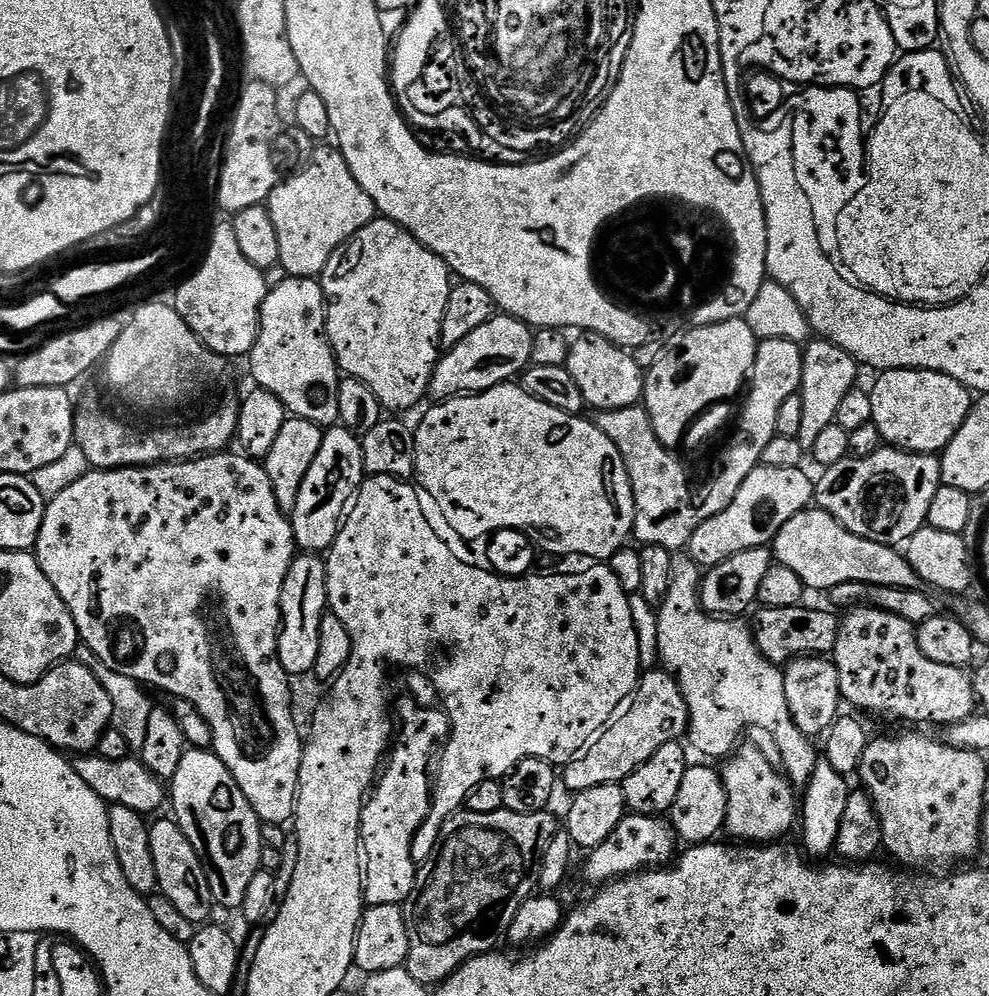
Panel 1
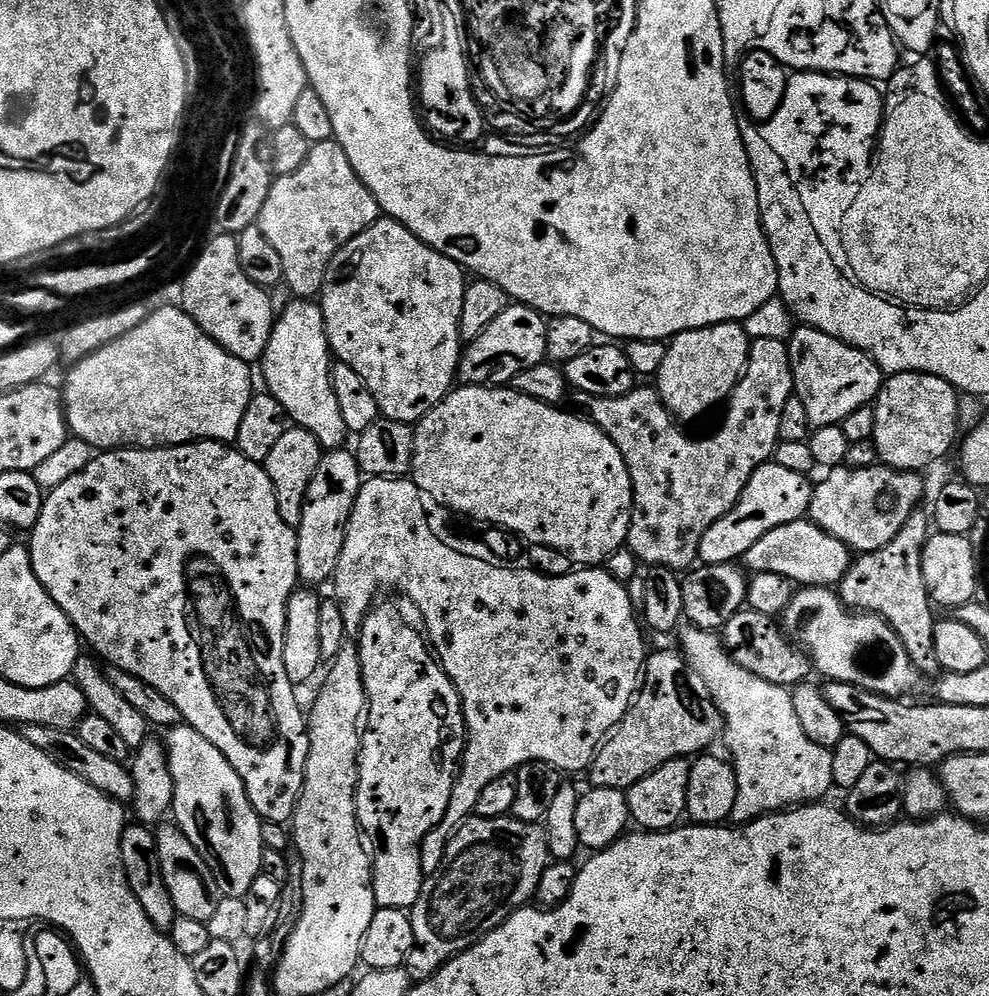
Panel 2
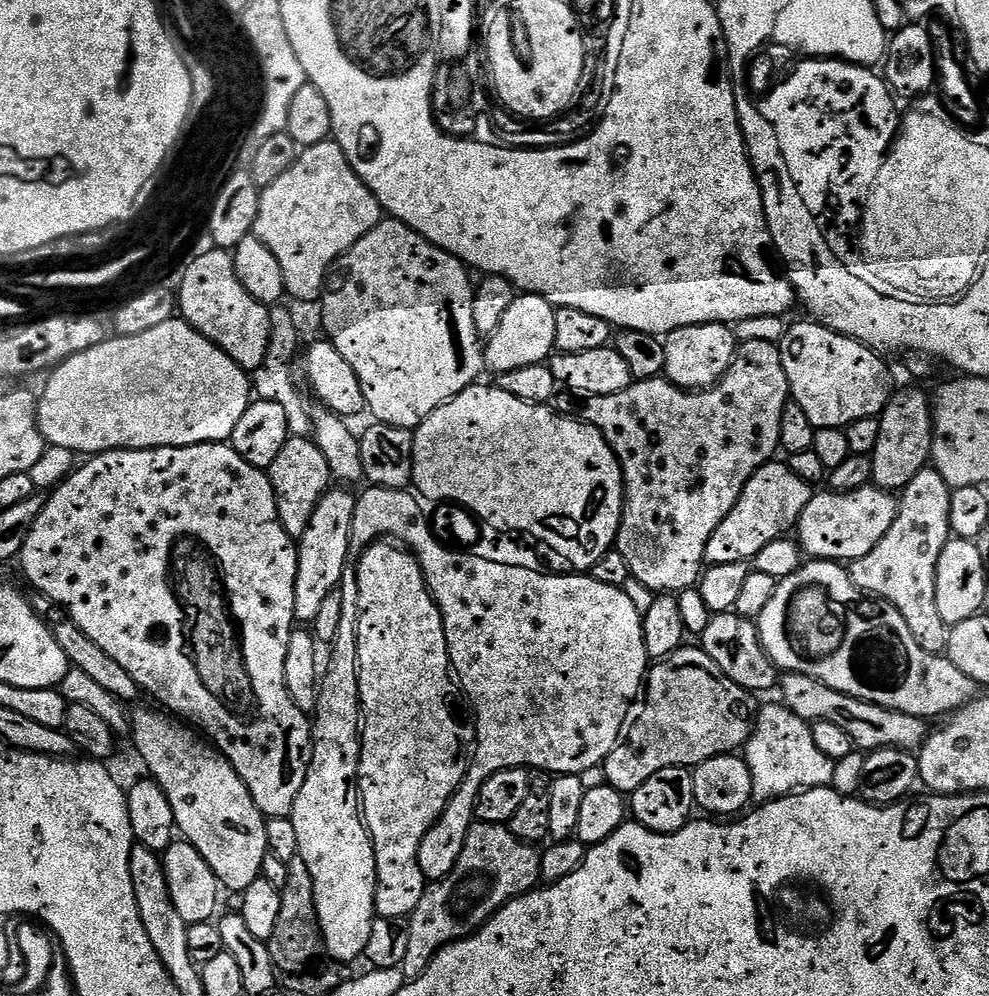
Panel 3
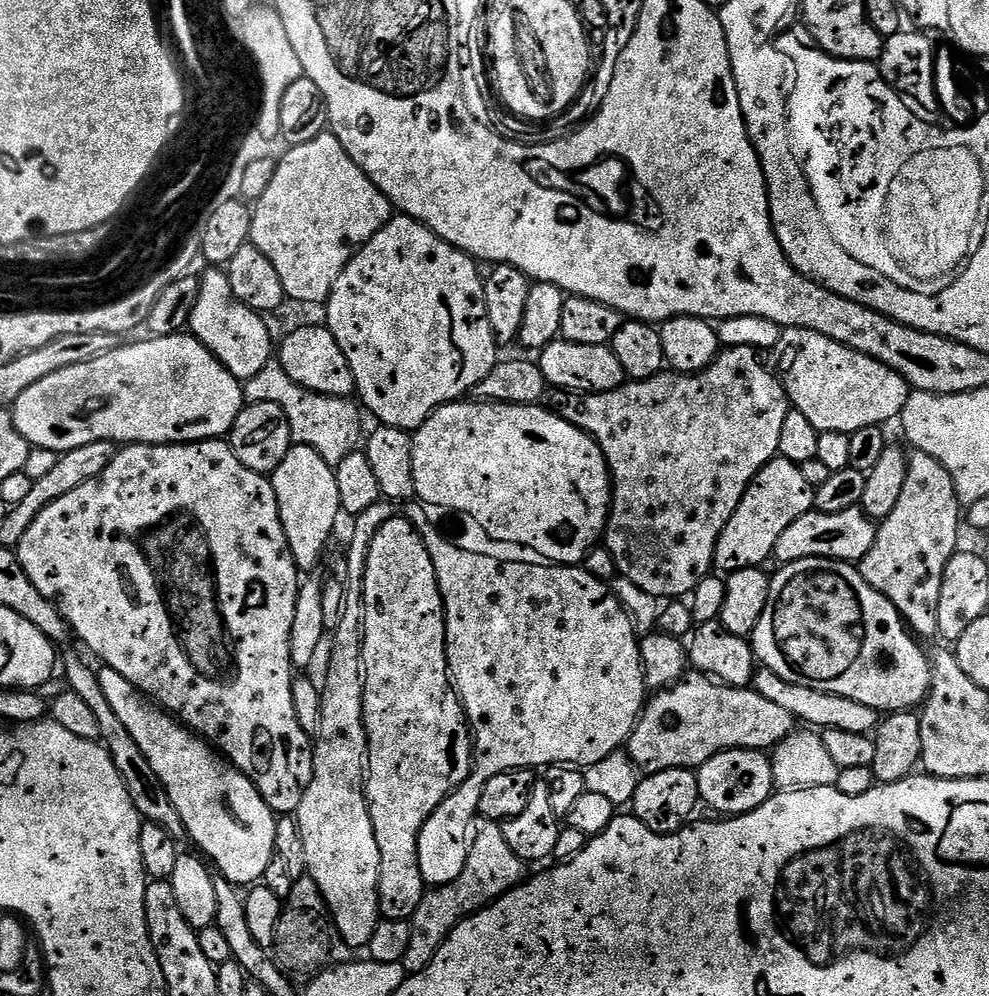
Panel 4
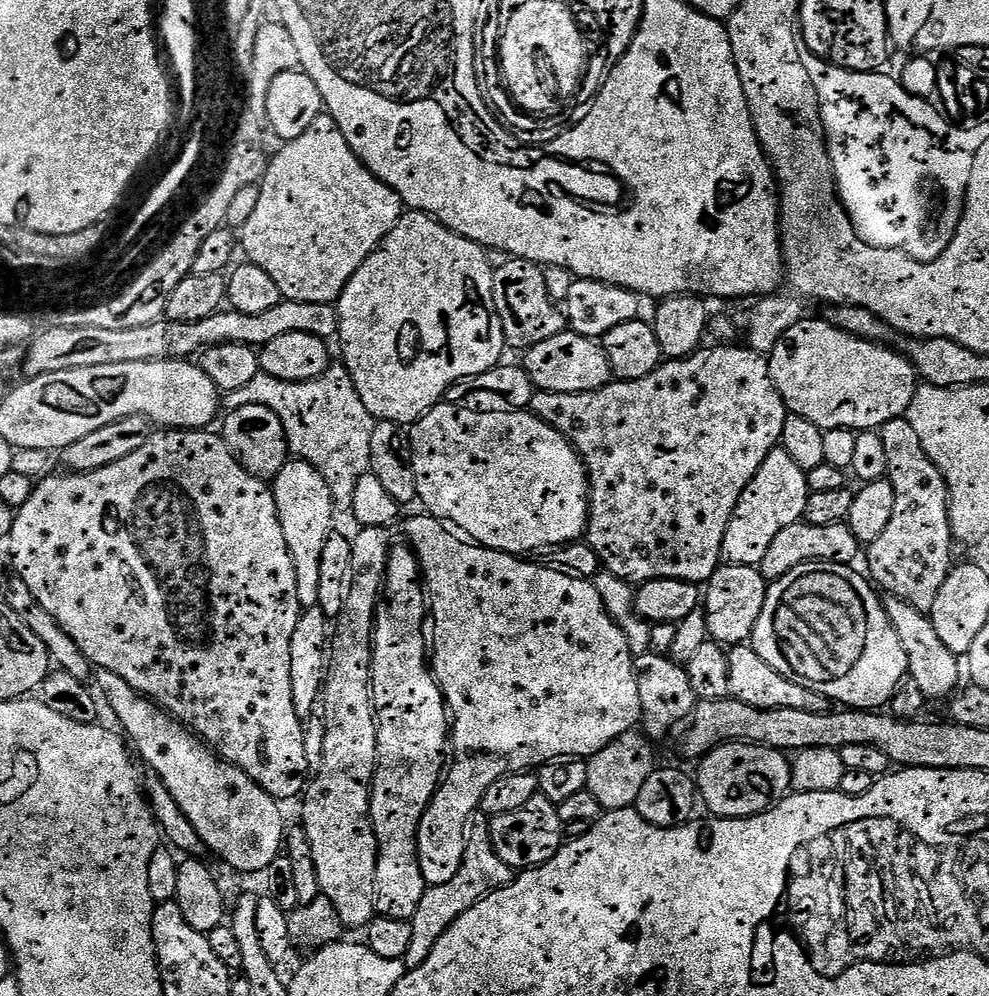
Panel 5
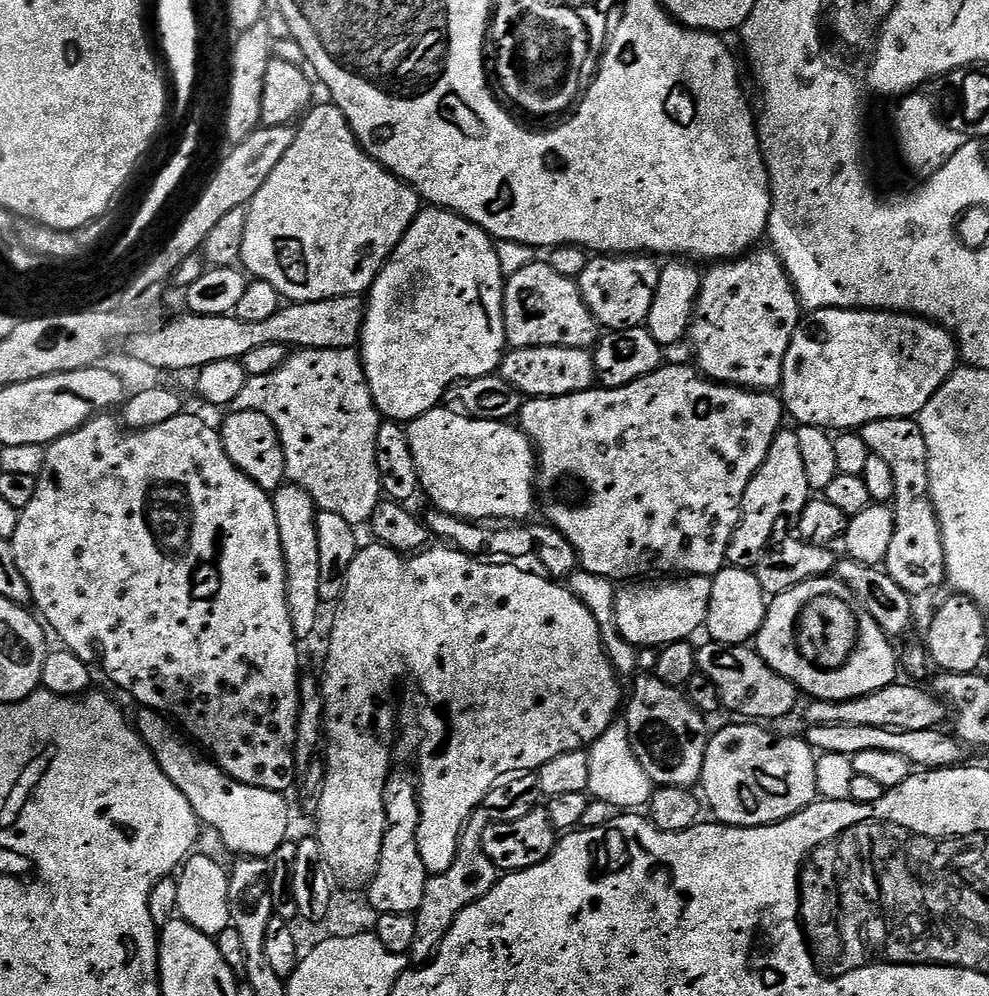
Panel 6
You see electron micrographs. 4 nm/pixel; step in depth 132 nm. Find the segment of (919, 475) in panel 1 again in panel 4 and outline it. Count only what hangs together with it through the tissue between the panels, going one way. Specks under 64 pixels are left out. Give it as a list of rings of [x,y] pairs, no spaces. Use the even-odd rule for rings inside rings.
[[[863,508],[842,510],[842,514],[826,514],[815,510],[802,514],[786,530],[782,530],[782,538],[778,538],[775,559],[780,559],[781,565],[793,564],[802,558],[817,556],[827,560],[843,560],[845,562],[859,562],[874,546],[877,525],[872,517],[864,513]]]

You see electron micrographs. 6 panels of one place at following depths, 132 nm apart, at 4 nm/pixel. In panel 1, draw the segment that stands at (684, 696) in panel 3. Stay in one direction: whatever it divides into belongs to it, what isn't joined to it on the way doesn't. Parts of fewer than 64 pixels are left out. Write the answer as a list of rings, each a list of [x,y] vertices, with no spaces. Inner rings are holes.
[[[648,670],[641,675],[640,683],[630,696],[614,710],[610,723],[602,735],[569,764],[563,765],[562,784],[575,794],[594,790],[594,786],[623,785],[624,779],[646,758],[651,758],[659,748],[675,744],[688,731],[688,707],[675,678],[666,670]]]

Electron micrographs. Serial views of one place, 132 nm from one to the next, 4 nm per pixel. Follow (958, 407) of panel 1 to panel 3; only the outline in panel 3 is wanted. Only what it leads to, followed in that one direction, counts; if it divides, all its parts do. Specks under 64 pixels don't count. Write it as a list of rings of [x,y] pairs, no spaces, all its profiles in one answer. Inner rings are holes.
[[[916,388],[897,391],[880,413],[878,446],[872,451],[872,484],[878,488],[903,490],[914,474],[929,467],[932,455],[932,404],[930,396]]]

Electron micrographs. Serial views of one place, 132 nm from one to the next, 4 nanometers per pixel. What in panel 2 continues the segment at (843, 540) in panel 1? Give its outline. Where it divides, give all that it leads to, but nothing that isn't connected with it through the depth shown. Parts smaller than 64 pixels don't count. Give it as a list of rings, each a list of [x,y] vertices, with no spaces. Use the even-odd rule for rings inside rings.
[[[805,518],[778,526],[778,530],[770,530],[770,534],[762,534],[762,538],[746,550],[742,564],[752,574],[782,574],[782,578],[791,580],[796,586],[826,588],[839,585],[853,559],[853,553],[845,544],[838,542],[838,538],[826,534],[811,519]]]

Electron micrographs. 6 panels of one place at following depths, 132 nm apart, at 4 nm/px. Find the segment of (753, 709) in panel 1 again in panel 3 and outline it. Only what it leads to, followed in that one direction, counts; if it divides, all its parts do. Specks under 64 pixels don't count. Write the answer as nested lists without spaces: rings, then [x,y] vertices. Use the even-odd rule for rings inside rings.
[[[783,703],[768,704],[754,716],[752,737],[743,749],[752,775],[752,799],[756,802],[778,800],[801,790],[829,787],[834,778],[834,762],[818,750],[812,724],[798,718]]]

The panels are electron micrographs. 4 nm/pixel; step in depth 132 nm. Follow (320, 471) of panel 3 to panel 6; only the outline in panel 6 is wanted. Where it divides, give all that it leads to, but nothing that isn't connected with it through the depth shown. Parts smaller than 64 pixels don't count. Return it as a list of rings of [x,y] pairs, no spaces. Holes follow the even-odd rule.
[[[291,482],[276,489],[272,496],[272,505],[278,518],[278,534],[282,538],[282,550],[288,571],[288,609],[292,614],[292,628],[297,637],[304,638],[315,630],[322,607],[318,594],[318,505],[307,488]]]

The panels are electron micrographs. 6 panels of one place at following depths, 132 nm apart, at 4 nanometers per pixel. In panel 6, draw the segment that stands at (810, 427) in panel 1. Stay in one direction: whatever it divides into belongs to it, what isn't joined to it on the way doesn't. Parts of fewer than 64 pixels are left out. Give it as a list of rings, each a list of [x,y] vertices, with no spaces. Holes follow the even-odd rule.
[[[820,308],[816,312],[808,312],[796,327],[794,338],[790,338],[790,346],[784,359],[784,376],[780,379],[782,399],[789,417],[792,416],[800,426],[811,426],[825,430],[859,430],[864,425],[882,418],[916,418],[921,410],[934,398],[936,391],[950,378],[950,374],[958,367],[958,345],[955,336],[942,325],[922,316],[914,316],[906,312],[889,312],[887,310],[869,310],[866,308]]]

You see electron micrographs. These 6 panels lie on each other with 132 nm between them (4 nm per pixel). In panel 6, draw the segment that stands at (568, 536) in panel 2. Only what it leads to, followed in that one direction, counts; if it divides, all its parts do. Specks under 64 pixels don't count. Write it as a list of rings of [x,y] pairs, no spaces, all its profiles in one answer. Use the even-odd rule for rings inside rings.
[[[437,406],[422,414],[418,419],[411,421],[407,425],[410,446],[414,450],[414,462],[418,470],[418,478],[423,495],[428,495],[432,499],[431,507],[440,512],[446,512],[451,516],[461,516],[464,520],[475,522],[492,522],[488,520],[498,520],[494,522],[522,522],[526,516],[538,508],[538,457],[535,447],[526,433],[515,423],[502,420],[475,420],[472,416],[465,416],[462,412],[455,412],[447,406]]]

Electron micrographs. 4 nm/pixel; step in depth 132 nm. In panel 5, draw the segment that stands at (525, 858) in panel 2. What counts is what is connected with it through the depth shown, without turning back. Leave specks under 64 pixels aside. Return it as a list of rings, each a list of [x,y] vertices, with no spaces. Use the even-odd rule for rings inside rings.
[[[488,838],[471,841],[466,863],[456,871],[460,870],[461,872],[454,873],[445,884],[433,883],[429,886],[424,892],[422,902],[418,902],[418,910],[410,921],[414,930],[414,938],[410,941],[410,950],[406,950],[403,958],[405,969],[420,968],[422,962],[426,962],[426,958],[430,958],[438,938],[442,938],[442,934],[446,934],[448,927],[459,916],[466,914],[466,910],[470,910],[470,906],[474,906],[489,892],[511,884],[514,879],[513,868],[506,866],[506,862],[498,856],[495,849],[492,848],[491,839]]]

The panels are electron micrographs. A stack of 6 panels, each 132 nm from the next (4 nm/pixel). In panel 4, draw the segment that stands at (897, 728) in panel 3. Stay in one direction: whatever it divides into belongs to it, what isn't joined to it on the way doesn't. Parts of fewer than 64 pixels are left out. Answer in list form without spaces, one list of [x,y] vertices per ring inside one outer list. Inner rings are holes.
[[[765,667],[757,671],[754,687],[758,694],[762,694],[762,698],[785,708],[801,725],[811,726],[816,730],[825,728],[850,730],[850,734],[866,736],[875,733],[882,721],[881,713],[870,706],[862,706],[862,702],[854,702],[854,698],[842,698],[838,694],[826,694],[810,686],[798,686],[794,682],[786,682],[786,678],[778,678],[778,674]]]

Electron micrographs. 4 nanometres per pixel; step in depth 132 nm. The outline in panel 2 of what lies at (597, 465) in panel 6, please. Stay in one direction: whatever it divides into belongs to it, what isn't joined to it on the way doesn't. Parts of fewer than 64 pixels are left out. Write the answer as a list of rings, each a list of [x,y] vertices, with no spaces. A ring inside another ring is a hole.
[[[758,338],[748,345],[748,367],[732,390],[727,401],[728,413],[720,429],[705,440],[691,440],[683,432],[668,407],[660,400],[655,387],[637,386],[621,396],[577,395],[576,404],[587,419],[618,446],[618,454],[626,462],[626,470],[632,483],[632,521],[626,547],[631,550],[641,565],[650,568],[669,568],[677,574],[691,569],[700,555],[700,540],[738,502],[746,482],[775,457],[776,445],[780,443],[778,426],[782,422],[782,410],[794,395],[790,354],[785,341],[774,338]]]

